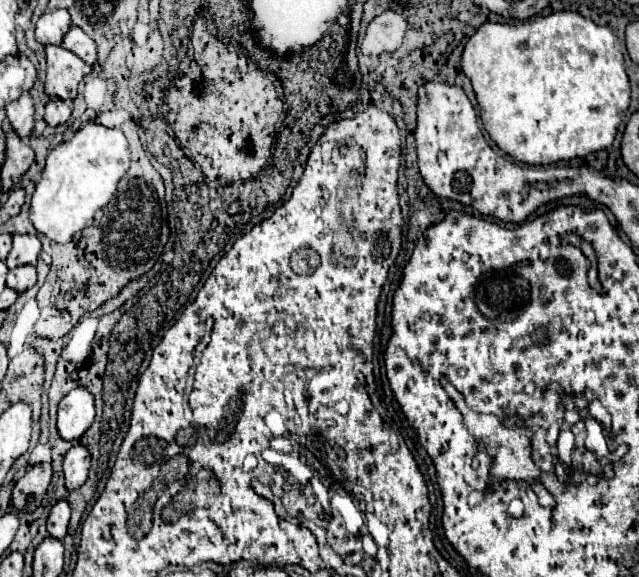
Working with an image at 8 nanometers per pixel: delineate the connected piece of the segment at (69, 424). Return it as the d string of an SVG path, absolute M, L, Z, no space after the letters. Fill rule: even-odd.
M86 388L70 390L58 406L58 432L64 440L78 440L94 422L94 396Z

